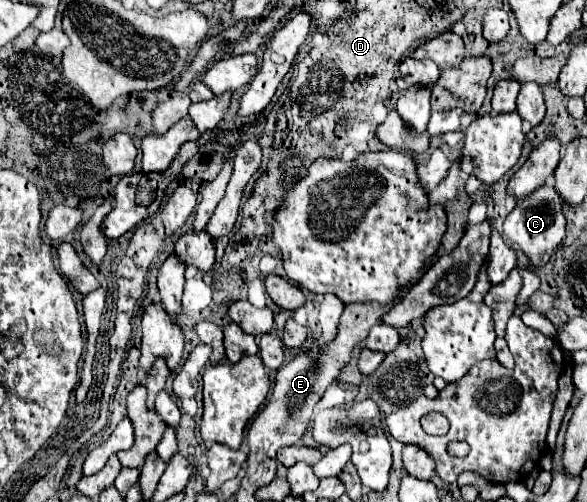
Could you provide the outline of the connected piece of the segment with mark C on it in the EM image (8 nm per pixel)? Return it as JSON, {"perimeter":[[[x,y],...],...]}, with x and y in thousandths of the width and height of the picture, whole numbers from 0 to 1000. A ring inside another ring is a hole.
{"perimeter":[[[928,367],[905,390],[884,398],[857,446],[857,470],[884,486],[908,530],[928,530],[935,522],[935,510],[956,490],[963,474],[963,430],[956,422],[956,406],[959,398],[945,382],[945,375],[939,367]]]}

